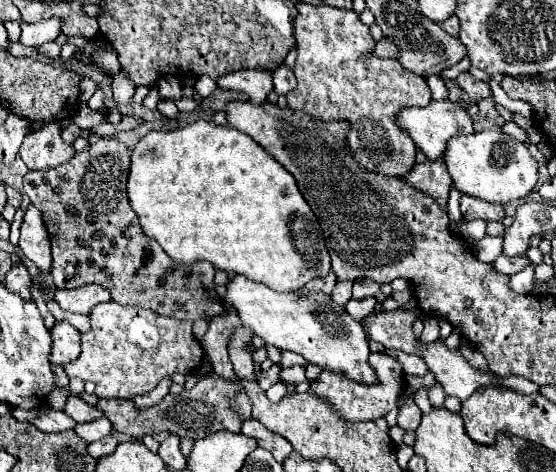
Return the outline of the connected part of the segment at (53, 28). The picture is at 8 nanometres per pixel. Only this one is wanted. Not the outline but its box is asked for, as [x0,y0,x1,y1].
[18,18,60,46]

